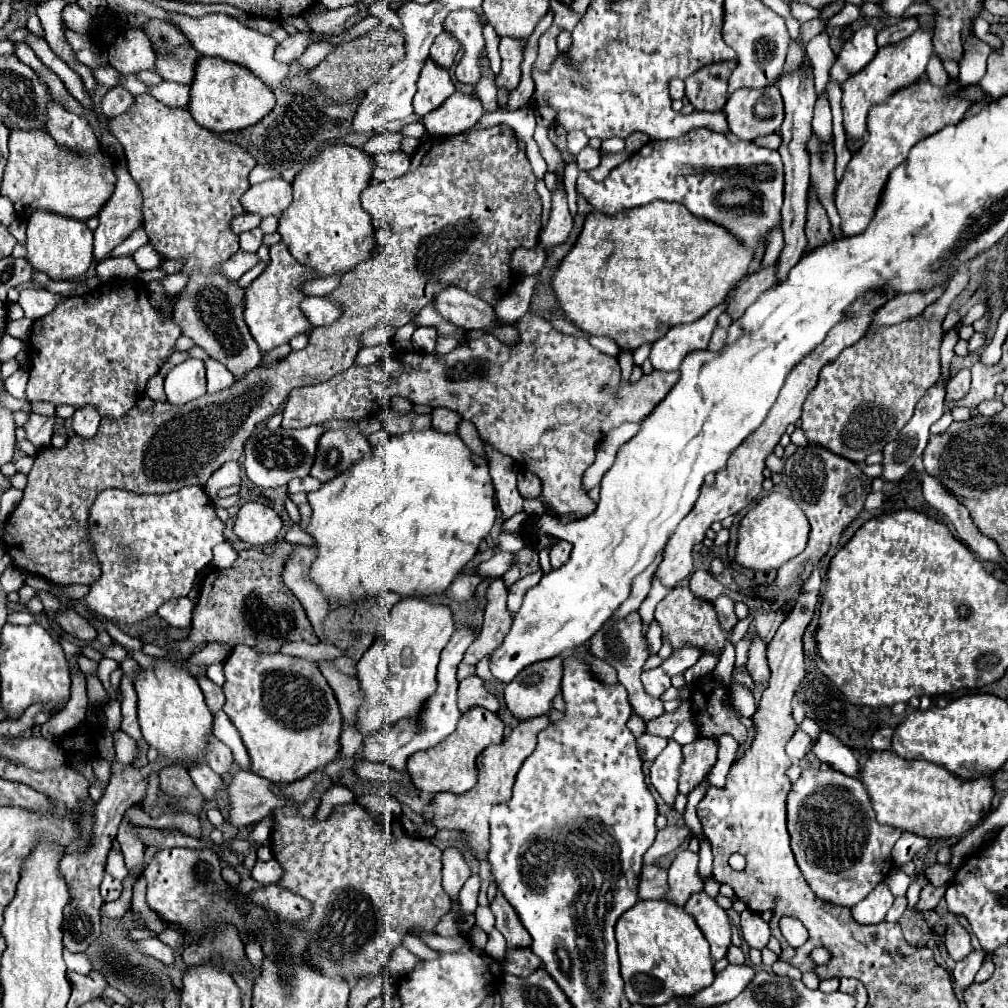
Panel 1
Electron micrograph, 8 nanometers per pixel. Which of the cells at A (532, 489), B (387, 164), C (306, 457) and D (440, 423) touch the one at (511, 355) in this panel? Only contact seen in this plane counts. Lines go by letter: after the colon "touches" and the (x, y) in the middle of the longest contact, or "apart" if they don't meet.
A: touches (538, 479)
B: apart
C: touches (301, 427)
D: touches (450, 409)

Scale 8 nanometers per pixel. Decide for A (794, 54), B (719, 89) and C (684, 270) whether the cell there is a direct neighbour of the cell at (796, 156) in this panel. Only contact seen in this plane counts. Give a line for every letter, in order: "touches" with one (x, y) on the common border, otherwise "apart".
A: touches (794, 69)
B: apart
C: apart

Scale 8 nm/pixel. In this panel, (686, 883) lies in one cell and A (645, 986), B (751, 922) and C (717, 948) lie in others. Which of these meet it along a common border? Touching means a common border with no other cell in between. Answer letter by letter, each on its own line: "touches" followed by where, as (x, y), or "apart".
A: touches (672, 903)
B: apart
C: touches (691, 895)

